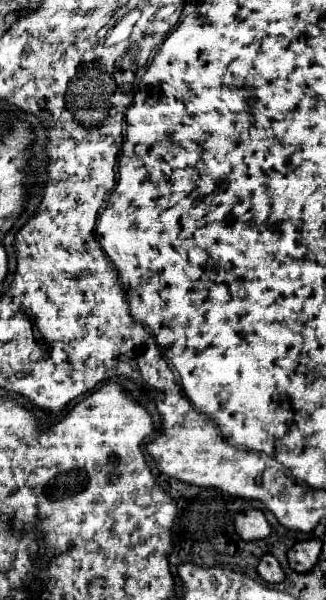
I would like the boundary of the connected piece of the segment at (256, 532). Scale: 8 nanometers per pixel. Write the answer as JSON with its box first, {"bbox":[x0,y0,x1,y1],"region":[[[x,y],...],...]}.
{"bbox":[234,510,270,542],"region":[[[246,510],[234,516],[234,528],[246,542],[266,538],[270,534],[270,526],[260,510]]]}

